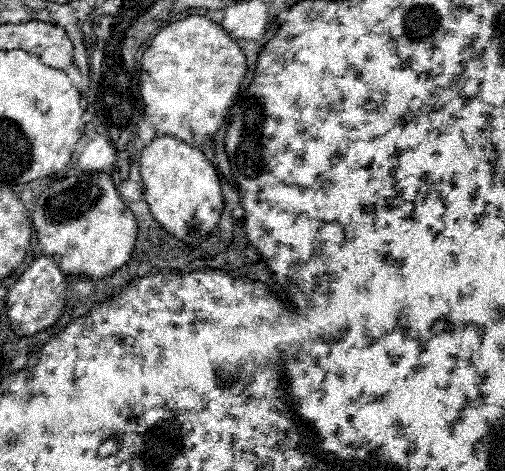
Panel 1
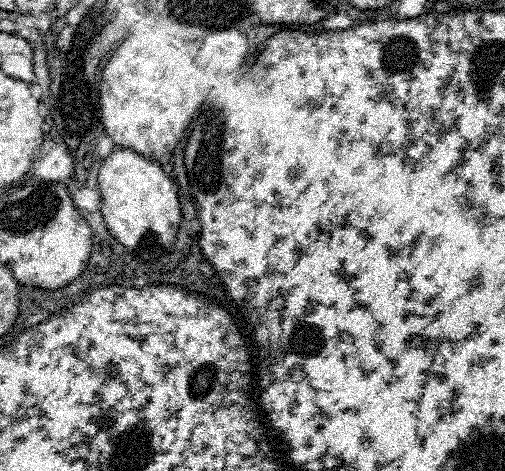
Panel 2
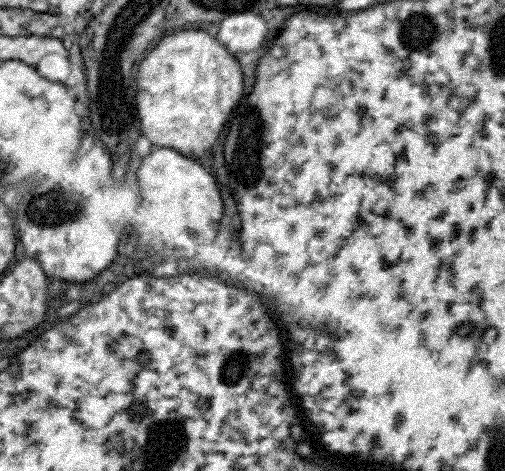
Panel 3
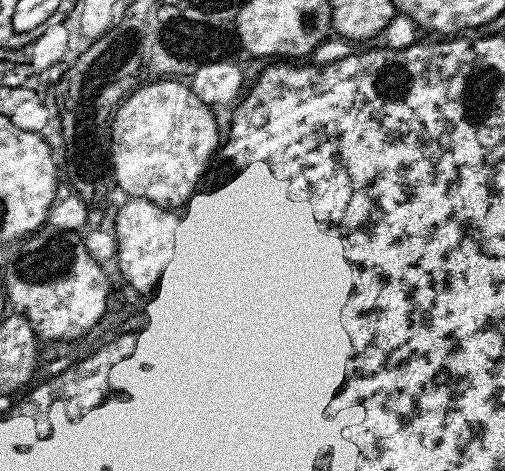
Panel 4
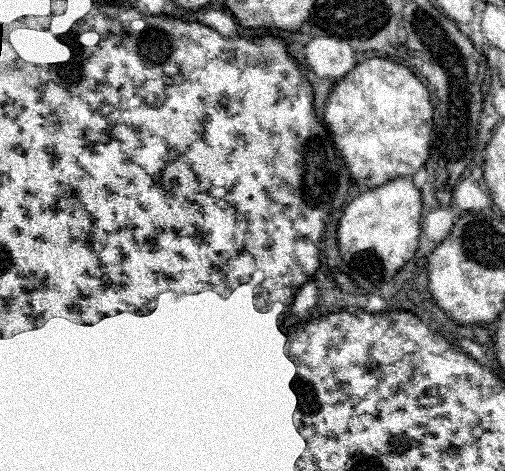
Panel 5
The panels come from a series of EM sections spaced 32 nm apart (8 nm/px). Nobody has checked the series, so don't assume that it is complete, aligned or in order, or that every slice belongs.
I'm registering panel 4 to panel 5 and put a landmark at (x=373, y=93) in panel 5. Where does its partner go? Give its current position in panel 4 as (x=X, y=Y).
(x=171, y=118)

